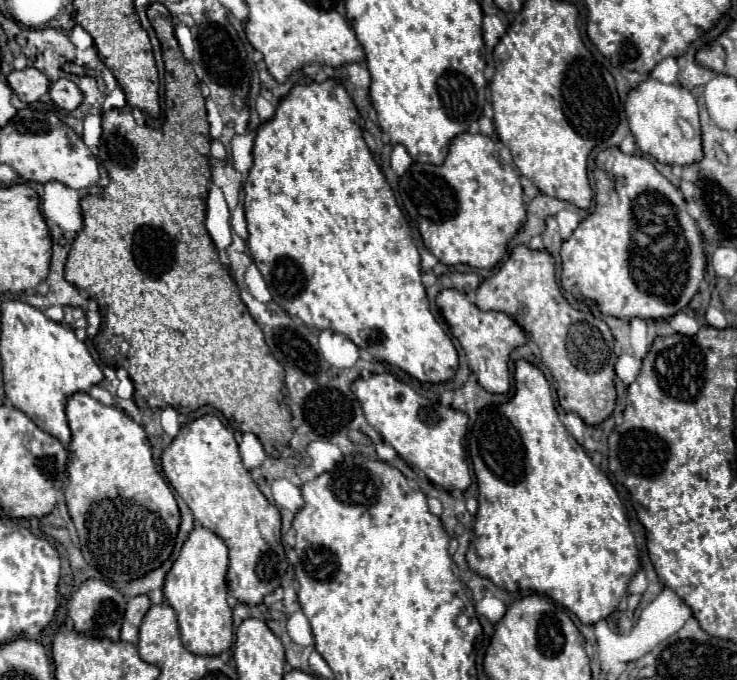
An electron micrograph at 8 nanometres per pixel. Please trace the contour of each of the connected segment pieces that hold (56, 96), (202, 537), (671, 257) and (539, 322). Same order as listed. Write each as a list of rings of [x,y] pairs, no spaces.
[[[60,78],[60,80],[52,82],[50,88],[48,88],[48,94],[50,94],[50,98],[52,98],[52,102],[56,106],[60,106],[60,108],[64,108],[68,112],[78,108],[78,104],[82,102],[82,92],[68,78]]]
[[[194,526],[172,568],[166,572],[162,586],[164,596],[176,610],[184,648],[190,648],[194,654],[214,656],[228,650],[232,644],[232,608],[226,602],[226,570],[228,548],[224,540],[204,526]]]
[[[612,146],[596,156],[596,210],[584,218],[570,238],[562,242],[562,288],[574,298],[592,302],[602,314],[616,318],[666,318],[680,312],[698,292],[706,270],[706,256],[698,224],[686,212],[686,202],[654,164],[638,154],[624,154]]]
[[[524,244],[514,246],[510,258],[498,268],[496,274],[482,280],[476,290],[476,304],[480,310],[498,310],[512,316],[528,334],[528,338],[540,348],[542,364],[550,368],[554,376],[554,388],[558,395],[558,402],[564,410],[576,412],[582,416],[586,424],[600,424],[604,418],[610,416],[616,402],[616,390],[614,390],[614,346],[612,346],[612,334],[610,338],[602,336],[602,332],[594,326],[592,320],[588,320],[586,312],[576,310],[568,304],[568,300],[562,296],[556,276],[554,276],[554,256],[548,250],[532,250]]]

